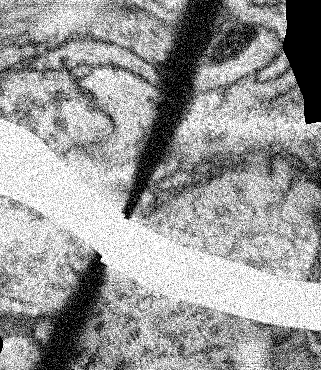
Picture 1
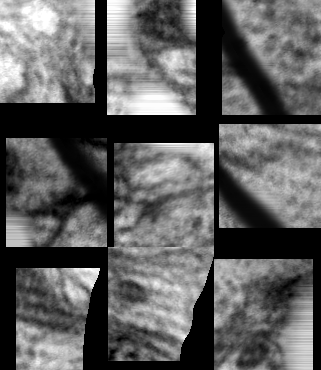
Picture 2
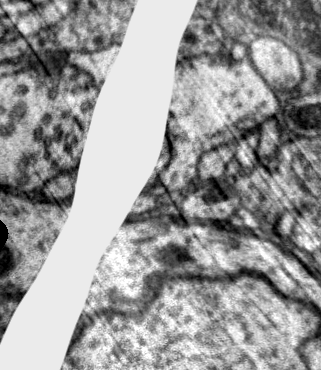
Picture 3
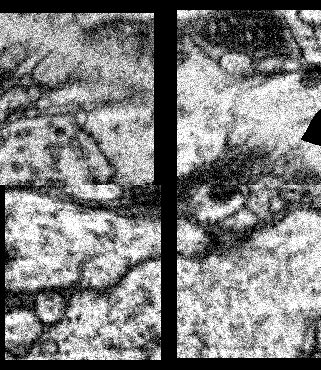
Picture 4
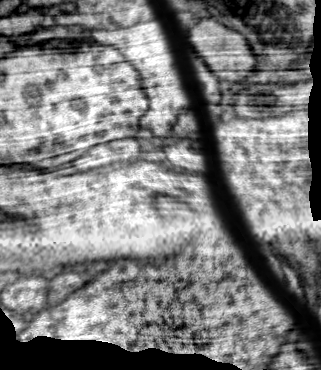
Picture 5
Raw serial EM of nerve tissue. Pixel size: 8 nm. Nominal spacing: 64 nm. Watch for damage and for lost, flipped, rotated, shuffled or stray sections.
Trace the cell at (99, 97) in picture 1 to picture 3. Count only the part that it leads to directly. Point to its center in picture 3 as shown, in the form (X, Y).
(208, 103)

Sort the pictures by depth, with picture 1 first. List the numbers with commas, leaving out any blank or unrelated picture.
1, 4, 2, 3, 5

